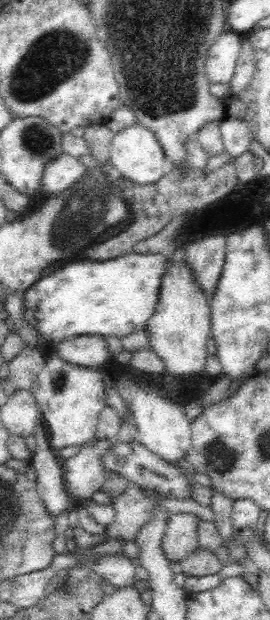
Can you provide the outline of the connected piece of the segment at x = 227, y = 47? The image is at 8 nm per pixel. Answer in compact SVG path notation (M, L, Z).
M226 29L209 48L205 73L212 84L229 85L244 35Z

